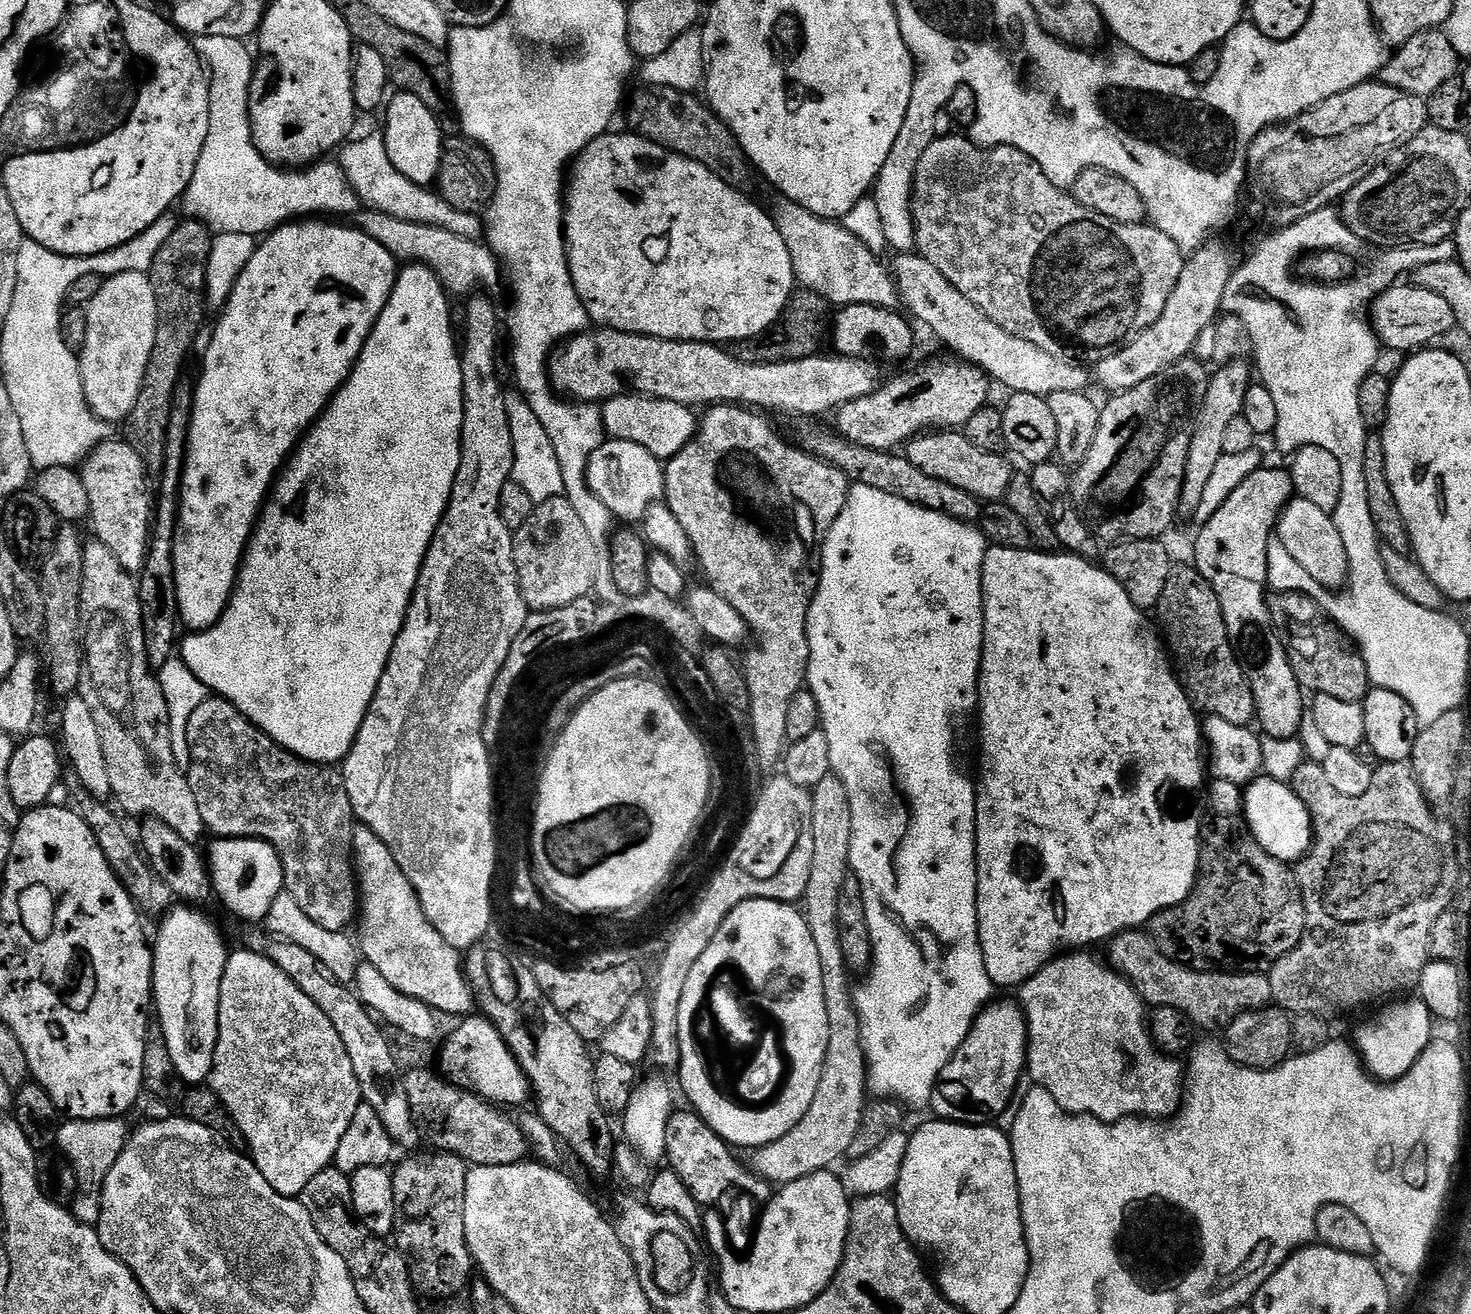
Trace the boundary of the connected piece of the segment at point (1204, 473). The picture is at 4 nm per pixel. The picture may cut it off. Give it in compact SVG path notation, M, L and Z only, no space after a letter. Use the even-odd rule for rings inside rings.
M1247 359L1219 365L1215 371L1211 373L1208 381L1206 398L1197 411L1196 428L1190 438L1190 454L1186 454L1186 478L1182 482L1180 494L1181 517L1191 517L1198 510L1198 502L1202 502L1202 493L1206 490L1206 481L1209 480L1214 466L1218 466L1218 458L1225 455L1226 426L1230 426L1234 418L1242 415L1246 390L1254 383L1254 372Z

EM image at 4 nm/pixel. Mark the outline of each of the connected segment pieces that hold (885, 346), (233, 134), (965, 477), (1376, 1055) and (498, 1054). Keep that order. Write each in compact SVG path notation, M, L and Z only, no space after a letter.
M845 304L835 313L834 319L830 324L830 344L833 344L835 355L849 356L855 360L871 360L881 362L880 360L904 360L912 352L912 343L916 336L912 333L912 328L908 325L909 317L907 315L899 316L899 311L890 308L879 308L869 304Z
M198 37L194 40L195 55L203 60L208 73L210 130L206 134L206 146L202 146L198 166L194 166L194 178L190 178L182 197L182 204L188 207L187 215L199 220L213 234L246 234L253 238L263 237L274 229L281 228L283 224L301 218L355 217L362 205L339 163L317 162L303 170L285 170L268 161L258 150L258 146L254 146L248 117L254 56L248 53L246 45L248 44L244 40L238 38Z
M936 430L931 434L921 434L908 441L906 455L910 463L922 470L922 474L950 482L950 486L958 486L958 490L966 490L966 494L974 494L981 502L1003 501L1014 475L1014 469L1003 460L1005 457L1001 453L970 446L960 430Z
M1400 998L1381 1007L1379 1009L1381 1012L1377 1016L1370 1017L1356 1032L1354 1048L1361 1064L1364 1065L1369 1076L1381 1082L1391 1082L1406 1075L1434 1040L1432 1011L1426 1007L1423 1000L1408 999L1412 998Z
M472 1014L461 1019L460 1024L448 1037L445 1035L444 1049L440 1052L440 1060L448 1068L461 1072L469 1080L471 1087L484 1100L496 1106L516 1108L519 1104L529 1103L530 1085L518 1058L514 1058L508 1049L508 1043L498 1034L498 1030L483 1014Z

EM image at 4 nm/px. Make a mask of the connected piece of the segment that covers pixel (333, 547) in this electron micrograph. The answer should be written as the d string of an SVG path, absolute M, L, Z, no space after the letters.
M408 264L399 269L394 290L374 330L369 334L348 381L337 390L336 397L328 403L319 420L308 429L285 463L252 530L248 547L244 549L236 585L232 587L232 596L228 599L222 618L205 632L192 632L188 637L185 635L178 648L179 659L191 670L194 678L198 678L198 682L206 685L215 695L229 700L255 728L261 728L274 743L281 744L288 752L312 764L339 765L354 746L362 718L366 718L366 710L378 690L384 667L388 664L390 650L404 629L404 619L416 589L422 562L448 509L450 494L454 490L454 478L458 478L458 466L462 458L460 443L464 395L458 340L452 337L452 316L448 313L448 303L448 293L426 265Z

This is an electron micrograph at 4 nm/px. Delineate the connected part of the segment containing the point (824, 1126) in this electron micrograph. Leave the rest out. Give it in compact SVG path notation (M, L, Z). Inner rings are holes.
M829 775L811 789L812 817L810 818L810 834L814 838L814 858L810 862L810 882L806 882L806 894L802 901L804 921L810 926L810 934L814 934L814 946L818 946L818 958L822 958L822 994L826 994L826 1018L828 1019L828 1041L826 1042L826 1062L822 1066L822 1078L818 1082L818 1091L814 1093L814 1102L810 1102L810 1110L782 1138L770 1142L766 1146L755 1149L751 1153L751 1171L761 1176L773 1186L783 1186L790 1182L798 1182L798 1178L806 1178L806 1174L823 1172L833 1167L835 1160L845 1159L850 1150L850 1142L854 1142L854 1134L858 1134L858 1126L862 1122L866 1097L869 1095L868 1065L864 1058L864 1045L860 1043L860 1015L856 1012L854 984L851 984L850 973L842 958L842 942L838 942L838 898L840 887L850 875L848 855L850 854L850 802L842 782L837 776Z

